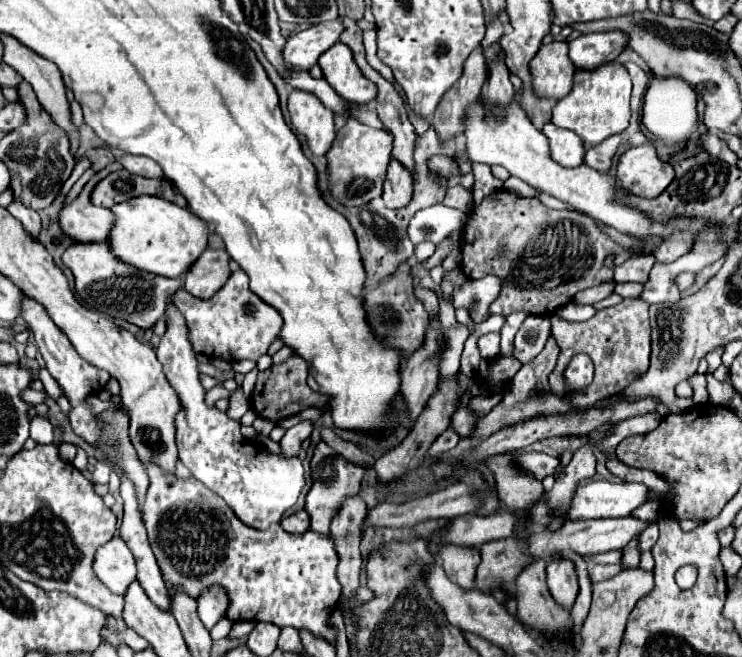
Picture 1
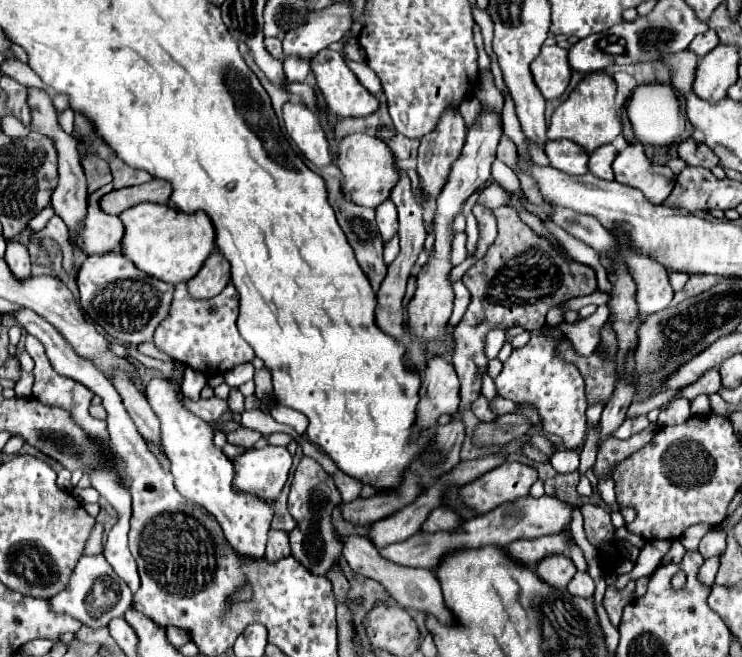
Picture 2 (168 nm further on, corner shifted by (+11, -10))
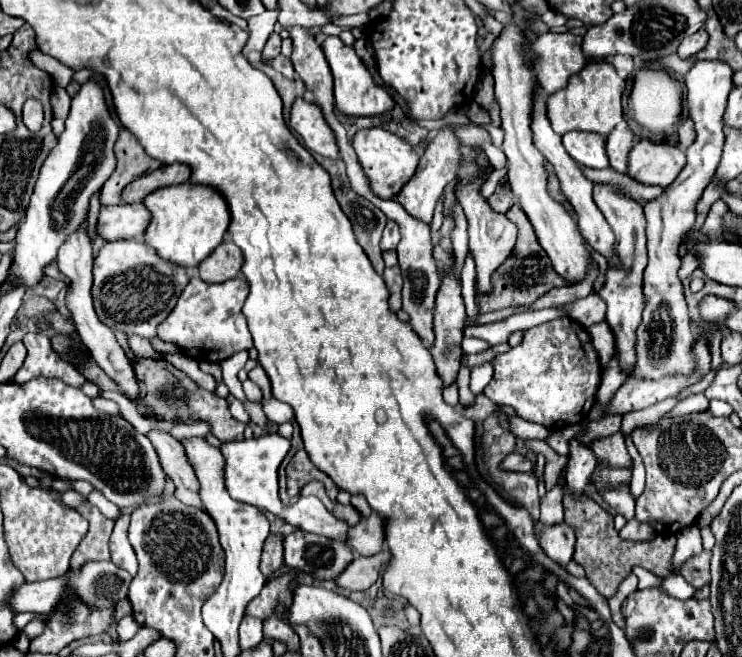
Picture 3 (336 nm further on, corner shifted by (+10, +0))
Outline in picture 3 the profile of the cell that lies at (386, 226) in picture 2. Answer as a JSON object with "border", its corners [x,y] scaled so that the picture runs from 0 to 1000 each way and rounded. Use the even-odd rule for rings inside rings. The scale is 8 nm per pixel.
{"border":[[[523,335],[520,347],[518,347],[518,356],[515,356],[515,368],[512,368],[512,374],[515,374],[515,381],[518,381],[518,384],[520,384],[520,381],[534,381],[536,368],[539,368],[536,344],[531,344],[531,338],[528,338],[528,335]]]}

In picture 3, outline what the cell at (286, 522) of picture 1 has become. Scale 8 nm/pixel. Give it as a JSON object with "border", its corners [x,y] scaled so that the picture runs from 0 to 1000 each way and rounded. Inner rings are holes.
{"border":[[[364,816],[356,828],[356,837],[353,837],[353,855],[350,855],[350,868],[356,877],[364,877],[367,871],[372,871],[383,855],[383,846],[380,846],[380,819],[375,816]]]}

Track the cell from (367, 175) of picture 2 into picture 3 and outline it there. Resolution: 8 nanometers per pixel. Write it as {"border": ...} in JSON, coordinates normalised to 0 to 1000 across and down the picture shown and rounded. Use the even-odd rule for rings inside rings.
{"border":[[[496,195],[496,198],[485,198],[477,207],[477,228],[482,234],[482,244],[493,262],[493,268],[499,271],[499,283],[501,292],[509,301],[531,301],[539,286],[558,268],[561,253],[563,253],[563,234],[561,228],[539,207],[518,198],[518,195]]]}

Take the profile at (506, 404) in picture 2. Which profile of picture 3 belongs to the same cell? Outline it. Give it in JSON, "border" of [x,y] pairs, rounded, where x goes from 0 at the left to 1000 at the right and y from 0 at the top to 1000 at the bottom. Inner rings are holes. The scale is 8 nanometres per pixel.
{"border":[[[938,600],[938,603],[930,603],[919,612],[911,615],[911,621],[900,630],[900,633],[922,633],[922,630],[930,630],[930,627],[949,627],[954,624],[954,606],[949,600]]]}

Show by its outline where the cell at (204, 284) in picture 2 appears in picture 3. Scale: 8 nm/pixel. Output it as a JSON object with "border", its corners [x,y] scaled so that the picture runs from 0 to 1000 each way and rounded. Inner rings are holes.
{"border":[[[302,365],[270,405],[270,423],[288,432],[288,429],[305,429],[315,423],[329,402],[329,387],[326,381],[313,368]]]}

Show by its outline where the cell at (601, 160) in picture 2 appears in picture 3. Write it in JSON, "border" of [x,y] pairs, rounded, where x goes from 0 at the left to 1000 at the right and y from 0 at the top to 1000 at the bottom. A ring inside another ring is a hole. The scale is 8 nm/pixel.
{"border":[[[827,198],[827,201],[822,201],[817,228],[819,228],[822,253],[830,262],[844,262],[844,256],[846,256],[846,231],[852,228],[852,222],[854,222],[854,201],[852,198],[844,198],[844,201]]]}

